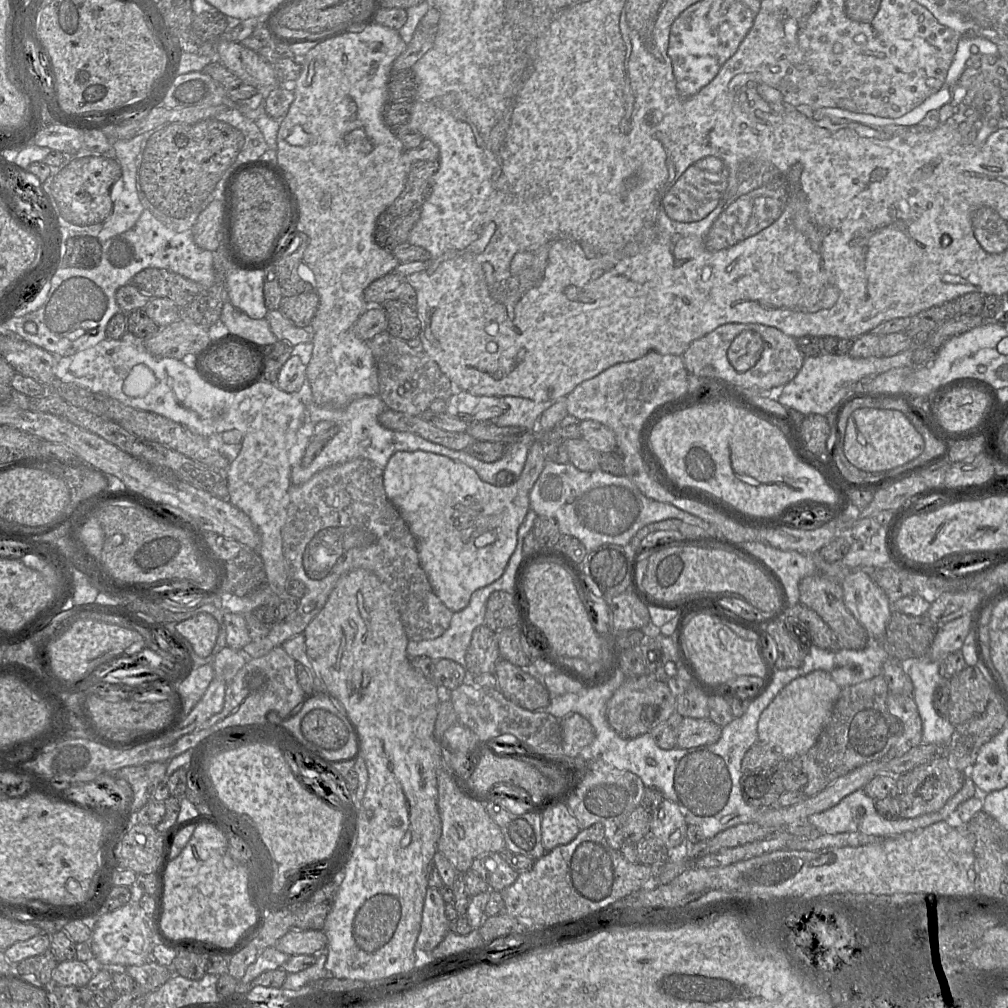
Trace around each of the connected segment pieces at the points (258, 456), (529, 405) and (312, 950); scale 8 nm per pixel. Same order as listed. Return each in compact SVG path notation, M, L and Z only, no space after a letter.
M128 338L104 339L91 348L58 358L54 365L54 375L65 383L73 384L91 393L105 394L134 409L156 413L208 439L217 439L223 432L229 430L240 431L241 451L225 472L229 502L244 512L260 532L261 543L258 554L264 564L267 584L278 594L287 594L285 584L288 577L283 555L282 529L287 518L291 487L292 466L288 453L297 440L300 427L310 421L307 409L297 395L287 393L275 383L265 380L240 392L220 390L204 381L194 369L181 360L152 355L142 341Z
M505 396L502 399L505 411L491 421L499 427L515 426L527 431L534 431L537 428L541 414L554 403L553 401L536 402L515 396Z
M292 929L282 936L275 948L283 953L292 955L316 955L326 949L327 936L323 930Z

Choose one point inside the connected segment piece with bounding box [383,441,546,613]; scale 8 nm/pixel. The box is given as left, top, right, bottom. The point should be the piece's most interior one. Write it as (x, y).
(466, 529)

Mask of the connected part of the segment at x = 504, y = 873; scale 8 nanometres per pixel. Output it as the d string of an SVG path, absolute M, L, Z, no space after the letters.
M499 852L488 853L474 859L471 870L476 872L490 890L502 891L513 884L519 873L512 869Z

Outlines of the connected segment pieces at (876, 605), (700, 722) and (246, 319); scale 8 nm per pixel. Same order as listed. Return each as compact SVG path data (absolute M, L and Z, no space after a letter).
M865 570L850 571L840 582L844 604L868 636L882 642L893 604Z
M684 717L675 727L676 745L694 748L716 743L721 736L721 729L710 718Z
M229 301L223 305L220 322L229 332L241 335L261 346L273 345L278 341L265 318L252 319Z

